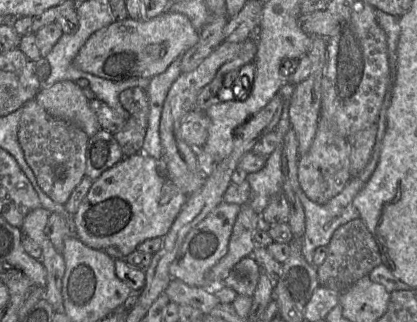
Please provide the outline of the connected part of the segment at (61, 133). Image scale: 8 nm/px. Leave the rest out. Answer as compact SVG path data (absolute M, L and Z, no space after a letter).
M36 100L22 106L18 141L40 189L54 202L65 205L73 190L86 176L89 137L78 126L50 115Z

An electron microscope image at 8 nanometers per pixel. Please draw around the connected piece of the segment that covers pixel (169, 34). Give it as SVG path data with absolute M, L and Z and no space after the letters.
M167 11L145 20L127 18L93 33L79 50L74 64L81 71L111 81L152 78L163 73L174 60L192 48L199 38L200 32L181 13Z

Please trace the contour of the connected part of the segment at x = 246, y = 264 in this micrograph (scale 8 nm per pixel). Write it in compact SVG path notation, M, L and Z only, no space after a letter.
M251 256L241 259L220 284L235 290L238 296L253 297L260 278L259 265Z

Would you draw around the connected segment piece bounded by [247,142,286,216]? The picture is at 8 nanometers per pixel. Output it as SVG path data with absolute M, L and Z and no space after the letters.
M283 142L268 156L262 170L247 176L251 188L249 205L258 216L263 213L273 195L284 192L286 178L282 169L282 148Z

